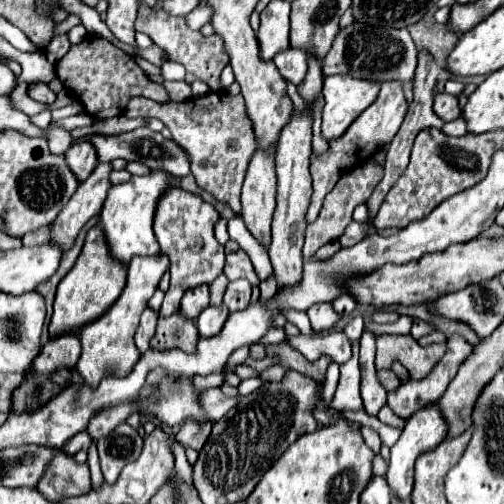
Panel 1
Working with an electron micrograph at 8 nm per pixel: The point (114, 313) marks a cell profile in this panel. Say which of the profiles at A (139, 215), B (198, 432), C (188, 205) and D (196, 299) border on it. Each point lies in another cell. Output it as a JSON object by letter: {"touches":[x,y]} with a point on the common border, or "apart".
{"A":{"touches":[142,255]},"B":"apart","C":{"touches":[168,258]},"D":"apart"}

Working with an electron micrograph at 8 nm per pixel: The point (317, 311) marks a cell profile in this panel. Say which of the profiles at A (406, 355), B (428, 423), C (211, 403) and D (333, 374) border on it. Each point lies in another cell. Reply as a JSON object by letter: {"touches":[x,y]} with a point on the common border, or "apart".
{"A":"apart","B":"apart","C":"apart","D":"apart"}

